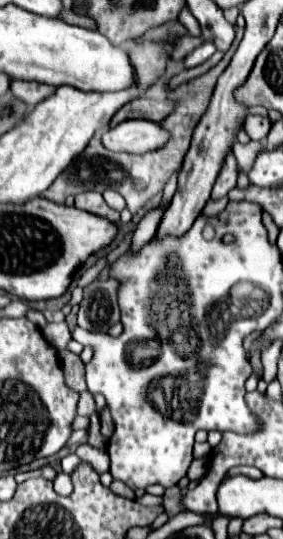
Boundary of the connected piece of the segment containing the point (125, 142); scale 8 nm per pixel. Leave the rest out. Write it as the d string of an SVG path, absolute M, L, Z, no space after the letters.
M127 120L103 132L103 146L111 152L143 154L159 150L167 144L169 132L151 120Z

